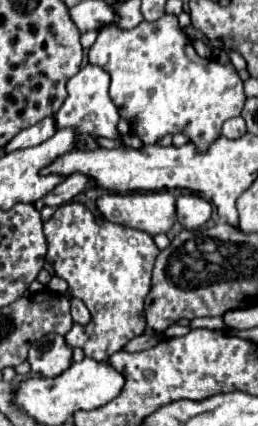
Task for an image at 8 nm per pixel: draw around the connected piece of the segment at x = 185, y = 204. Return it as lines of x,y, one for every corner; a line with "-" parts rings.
194,194
180,196
176,202
176,210
178,210
178,222
186,230
204,226
212,216
212,204
200,196
194,196

